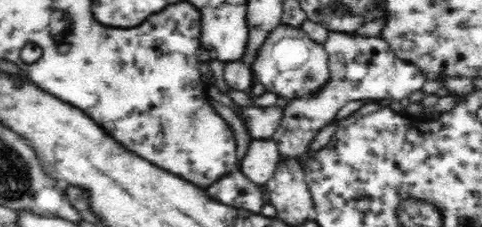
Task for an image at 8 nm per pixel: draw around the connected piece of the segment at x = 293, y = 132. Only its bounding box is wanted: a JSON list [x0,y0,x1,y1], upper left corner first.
[272,30,429,160]

